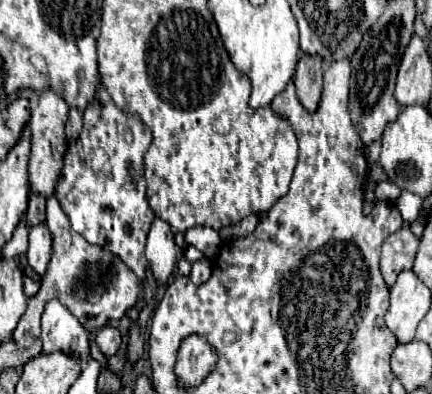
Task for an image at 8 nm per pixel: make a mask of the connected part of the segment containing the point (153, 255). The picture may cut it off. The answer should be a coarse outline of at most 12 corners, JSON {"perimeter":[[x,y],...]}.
{"perimeter":[[161,218],[147,238],[147,262],[159,284],[175,268],[173,232]]}

